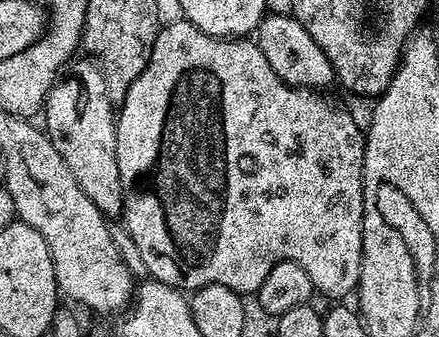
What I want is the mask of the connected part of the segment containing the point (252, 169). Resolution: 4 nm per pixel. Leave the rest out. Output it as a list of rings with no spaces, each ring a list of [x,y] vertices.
[[[185,21],[180,23],[165,24],[159,30],[156,41],[152,45],[152,57],[148,61],[148,65],[144,69],[144,73],[140,73],[140,77],[136,77],[136,81],[132,81],[132,85],[128,89],[128,93],[124,97],[124,101],[120,105],[120,110],[116,115],[116,165],[120,165],[120,181],[122,182],[122,213],[121,222],[126,222],[126,231],[130,234],[130,239],[134,242],[134,247],[138,250],[138,255],[142,258],[142,263],[146,266],[146,271],[151,280],[163,283],[169,287],[176,287],[186,293],[198,291],[204,285],[224,285],[228,289],[237,291],[243,297],[253,296],[260,289],[260,285],[264,285],[264,277],[268,277],[268,273],[274,268],[276,263],[295,263],[304,269],[304,273],[308,273],[308,281],[311,288],[315,292],[318,291],[328,298],[334,299],[330,301],[342,301],[346,294],[353,292],[358,286],[358,278],[360,277],[360,265],[362,264],[362,218],[364,217],[364,197],[362,196],[362,166],[364,165],[364,149],[366,148],[366,137],[363,128],[358,128],[358,123],[354,120],[354,115],[350,111],[345,111],[342,107],[337,107],[330,99],[325,99],[325,94],[319,93],[317,90],[309,87],[290,87],[276,77],[276,73],[272,73],[272,65],[268,65],[268,57],[264,57],[264,53],[260,53],[257,42],[251,41],[246,37],[235,37],[232,39],[215,39],[214,36],[204,33],[200,29],[196,29],[196,25]]]

